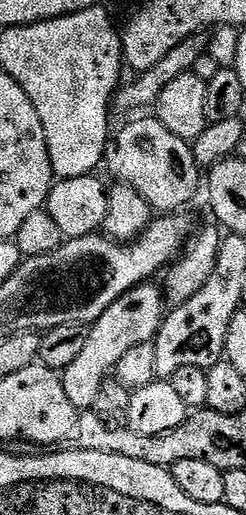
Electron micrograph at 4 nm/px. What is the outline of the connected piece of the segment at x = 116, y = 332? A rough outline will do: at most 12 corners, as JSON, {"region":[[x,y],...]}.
{"region":[[110,303],[62,370],[66,399],[91,410],[118,359],[155,335],[128,333],[128,305]]}

